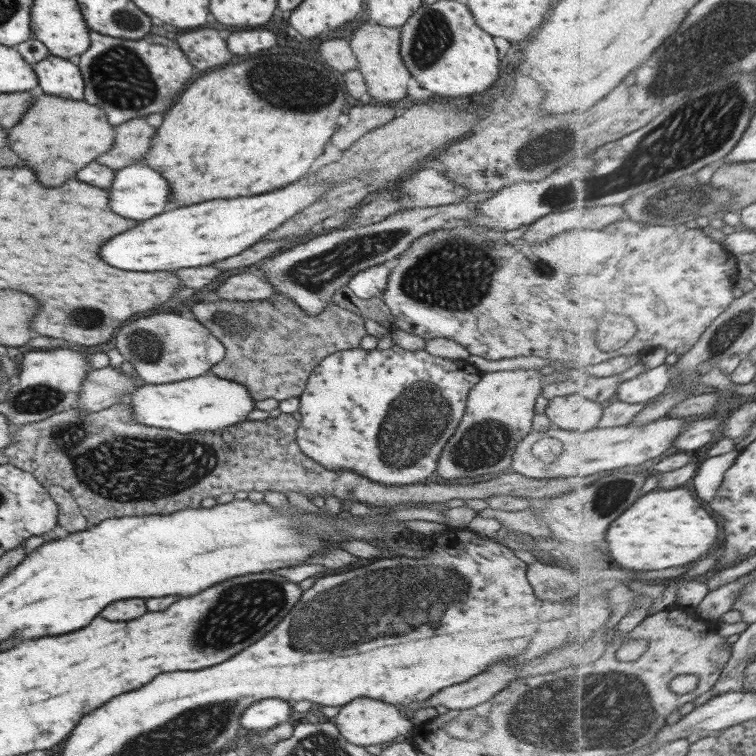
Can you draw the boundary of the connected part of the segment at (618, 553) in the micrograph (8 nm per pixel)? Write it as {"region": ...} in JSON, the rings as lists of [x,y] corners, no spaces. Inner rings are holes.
{"region":[[[687,488],[653,490],[639,498],[621,518],[608,528],[607,538],[613,556],[602,556],[603,562],[617,558],[625,568],[663,570],[685,566],[711,552],[719,542],[719,524],[703,508],[703,502]]]}

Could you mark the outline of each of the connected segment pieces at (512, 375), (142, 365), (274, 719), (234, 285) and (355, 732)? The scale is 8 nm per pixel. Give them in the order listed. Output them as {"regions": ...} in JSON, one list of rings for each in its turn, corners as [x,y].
{"regions":[[[[523,367],[481,373],[480,379],[467,393],[465,412],[456,431],[439,452],[435,474],[443,480],[453,480],[505,472],[517,442],[531,431],[535,400],[537,395],[544,394],[541,377],[539,369]]],[[[151,314],[137,318],[113,334],[115,350],[125,360],[132,376],[139,376],[150,385],[185,381],[209,373],[211,366],[223,358],[223,344],[205,326],[177,314]]],[[[264,699],[253,702],[239,717],[241,728],[266,732],[268,729],[277,727],[290,716],[291,707],[278,699]]],[[[260,269],[227,276],[213,292],[219,300],[231,300],[231,302],[269,299],[275,294],[273,286],[265,280],[265,274]]],[[[366,697],[355,698],[347,705],[339,707],[337,714],[331,718],[331,722],[337,726],[339,734],[349,744],[355,746],[375,746],[383,742],[391,742],[397,736],[408,736],[415,726],[409,718],[401,716],[395,706]]]]}

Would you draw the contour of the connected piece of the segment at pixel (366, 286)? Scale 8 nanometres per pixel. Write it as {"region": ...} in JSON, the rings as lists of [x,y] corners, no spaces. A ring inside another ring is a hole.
{"region":[[[381,263],[351,275],[346,285],[357,298],[371,301],[374,294],[384,290],[386,278],[385,264]]]}

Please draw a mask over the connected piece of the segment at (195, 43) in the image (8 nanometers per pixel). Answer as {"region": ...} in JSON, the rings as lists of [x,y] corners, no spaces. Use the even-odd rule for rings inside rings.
{"region":[[[193,30],[191,34],[187,32],[177,38],[177,46],[197,70],[225,64],[231,58],[217,30]]]}

